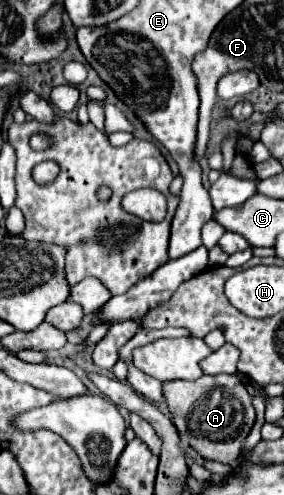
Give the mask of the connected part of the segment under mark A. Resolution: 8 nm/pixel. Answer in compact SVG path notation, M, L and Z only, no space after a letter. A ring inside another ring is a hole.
M216 374L200 376L194 382L166 382L162 390L172 422L178 428L182 442L192 446L206 460L234 464L242 450L242 440L250 434L250 428L256 422L252 396L244 388L244 384L232 374Z

